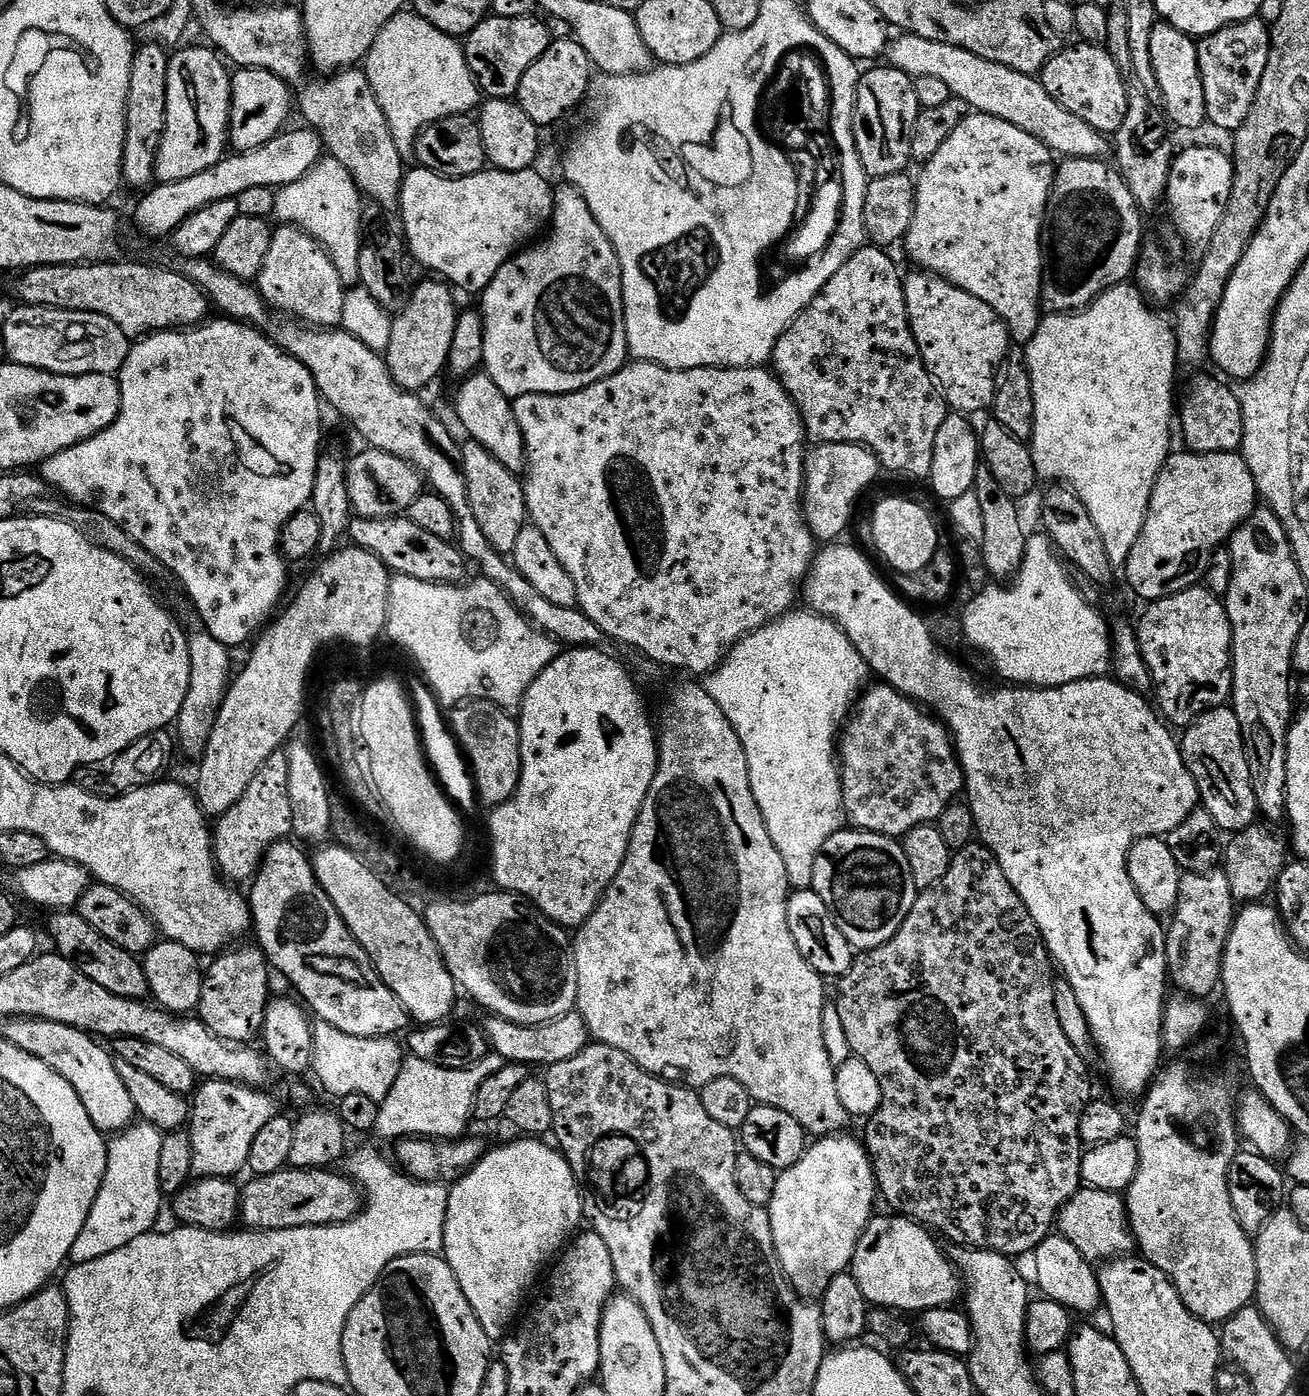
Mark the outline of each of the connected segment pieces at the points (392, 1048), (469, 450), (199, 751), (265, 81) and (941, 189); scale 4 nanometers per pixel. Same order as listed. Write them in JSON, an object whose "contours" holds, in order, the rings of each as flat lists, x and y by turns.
{"contours":[[[324,1024,320,1036,310,1040,310,1068,316,1071,320,1084,333,1098,350,1094,366,1094,377,1102,390,1094,390,1086,398,1082,398,1074,406,1059,405,1049,399,1039,391,1036,351,1036,334,1026]],[[468,442,462,459,464,481,468,487,470,510,478,518,478,526,486,536,486,542,496,552,510,554,518,543,518,534,526,527,528,500,524,497,524,484,521,477,511,472,502,462,498,462,481,444]],[[206,630,199,631,195,635,192,634,188,639,188,653,190,654,190,662,192,663,190,666,190,686,186,690,186,698,182,702,182,710,176,715,174,721,174,740,178,745,179,751,181,748,186,755,193,756,193,758,203,756,206,746,210,742,210,734,214,730,214,722,218,718,220,707,224,705,224,695,228,693,230,677,233,675,233,653,230,651,228,645,218,642,218,638,214,638]],[[240,68,232,76,232,109,228,115,228,139,233,153,249,152,260,148,266,142,270,142,280,135,282,129,287,125,284,123,288,120,288,111,294,108,294,96,292,98,284,84,287,83,281,77,275,76,266,69]],[[969,114,923,168,924,173,916,180,916,205,906,237,909,258,920,267,917,269,974,294,974,298,982,298,1007,324,1011,343,1027,346,1042,319,1042,233,1046,228,1052,177,1056,174,1052,149,1002,118]]]}

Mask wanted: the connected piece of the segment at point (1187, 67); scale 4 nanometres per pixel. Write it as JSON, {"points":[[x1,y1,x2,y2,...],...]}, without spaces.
{"points":[[1158,22,1150,34,1150,58,1154,62,1156,85,1164,98,1168,116,1180,128,1200,128,1208,120,1202,74,1198,62,1198,44,1193,37,1167,22]]}

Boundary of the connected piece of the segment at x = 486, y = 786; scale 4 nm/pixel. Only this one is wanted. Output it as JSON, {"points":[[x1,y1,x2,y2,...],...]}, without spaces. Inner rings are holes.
{"points":[[473,700,451,709,450,731,467,763,470,765,476,794,481,805,488,804,494,809,506,803,516,793,522,774,522,754,520,753,520,725,512,720,505,709,490,703,488,700],[470,722,478,722,470,724],[480,728,480,730,474,730]]}

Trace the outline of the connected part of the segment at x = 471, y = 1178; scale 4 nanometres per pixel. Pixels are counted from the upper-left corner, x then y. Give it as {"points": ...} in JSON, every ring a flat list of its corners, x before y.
{"points":[[518,1139,520,1140,514,1144,506,1144,502,1148,494,1149,493,1152,492,1149,485,1151,484,1157,470,1171,451,1185,448,1194,448,1213,446,1214,446,1226,444,1227,444,1250,442,1255,448,1261,448,1265,454,1270,454,1274,458,1278,458,1286,462,1286,462,1294,466,1294,466,1302,470,1302,470,1306,474,1310,478,1322,486,1330,489,1340,493,1342,499,1341,505,1335,506,1330,513,1327,514,1321,521,1311,520,1303,523,1302,524,1295,528,1292,528,1287,535,1282,536,1275,540,1271,542,1271,541,1273,545,1271,549,1261,569,1243,570,1237,581,1227,581,1225,579,1226,580,1220,582,1222,582,1197,578,1176,574,1171,573,1165,565,1160,563,1155,555,1147,552,1147,553,1149,547,1148,546,1145,540,1144,544,1142,541,1142,539,1139]]}

